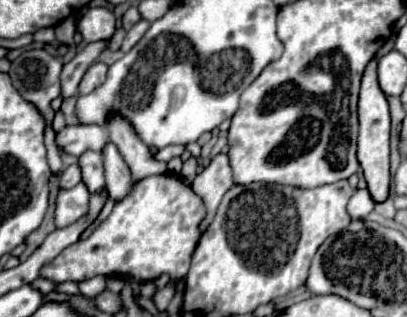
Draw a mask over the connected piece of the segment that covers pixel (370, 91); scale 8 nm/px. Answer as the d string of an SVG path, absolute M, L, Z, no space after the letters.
M372 58L362 76L360 102L358 102L358 120L360 120L360 136L358 136L358 162L364 170L368 190L376 202L384 202L388 198L390 184L390 162L388 162L388 138L390 138L390 112L386 94L378 86L376 78L376 58Z

